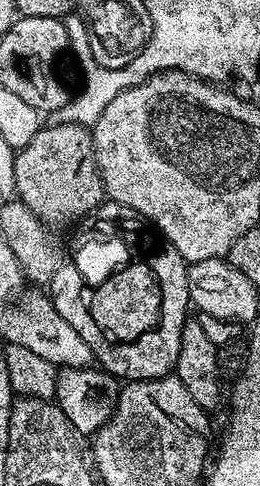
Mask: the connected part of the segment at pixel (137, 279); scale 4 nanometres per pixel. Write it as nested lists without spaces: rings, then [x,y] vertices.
[[[128,263],[125,268],[115,272],[102,284],[95,286],[92,293],[94,296],[90,299],[90,307],[88,305],[88,319],[95,333],[108,333],[110,337],[116,337],[114,333],[120,327],[122,341],[132,341],[136,335],[142,339],[142,343],[156,333],[160,335],[162,285],[160,281],[152,279],[146,269],[133,267],[131,263]]]

